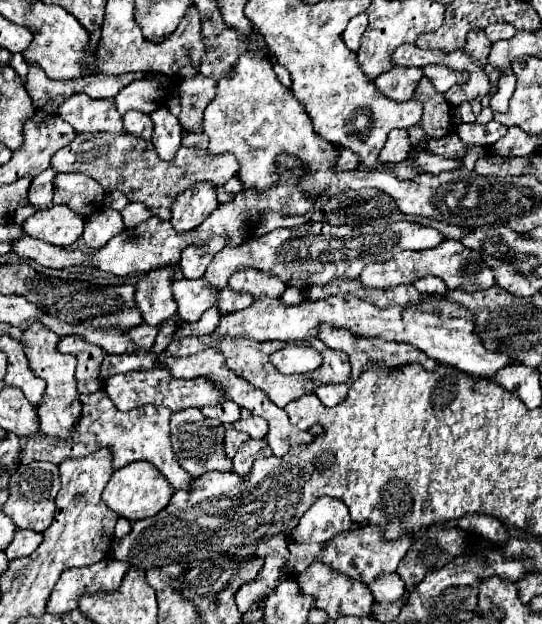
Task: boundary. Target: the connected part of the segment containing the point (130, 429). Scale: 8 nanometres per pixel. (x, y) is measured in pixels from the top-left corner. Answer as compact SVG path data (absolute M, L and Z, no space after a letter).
M98 389L90 395L80 395L80 401L84 405L84 417L80 417L78 429L72 433L74 439L52 439L52 437L32 437L28 439L24 451L20 453L20 463L32 463L32 461L50 461L58 465L64 459L76 459L86 457L100 447L112 447L114 453L114 469L120 469L132 461L148 461L168 479L168 483L174 489L188 489L190 475L178 465L174 453L172 453L172 441L170 441L170 409L168 407L156 407L156 405L144 405L136 407L132 411L120 411L114 407L112 399L108 399L108 393Z

